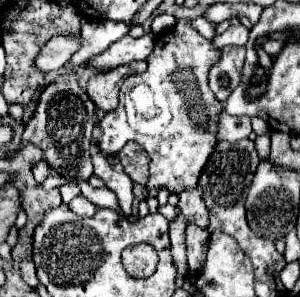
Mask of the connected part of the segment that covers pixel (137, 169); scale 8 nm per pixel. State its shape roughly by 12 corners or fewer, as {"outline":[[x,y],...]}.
{"outline":[[128,141],[118,153],[136,183],[148,183],[148,155]]}

